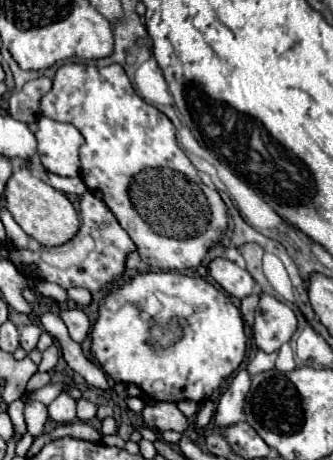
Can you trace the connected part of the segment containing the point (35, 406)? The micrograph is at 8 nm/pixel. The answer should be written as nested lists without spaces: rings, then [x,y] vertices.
[[[29,401],[25,403],[25,421],[27,421],[27,431],[31,435],[41,435],[43,425],[47,421],[47,407],[39,401]]]

